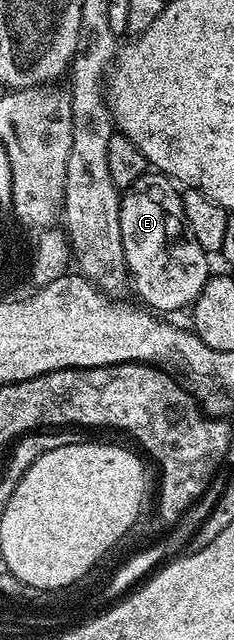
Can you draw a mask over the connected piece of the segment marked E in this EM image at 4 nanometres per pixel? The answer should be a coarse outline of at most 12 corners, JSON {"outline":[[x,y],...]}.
{"outline":[[147,171],[121,194],[141,304],[189,310],[212,275],[182,193]]}

